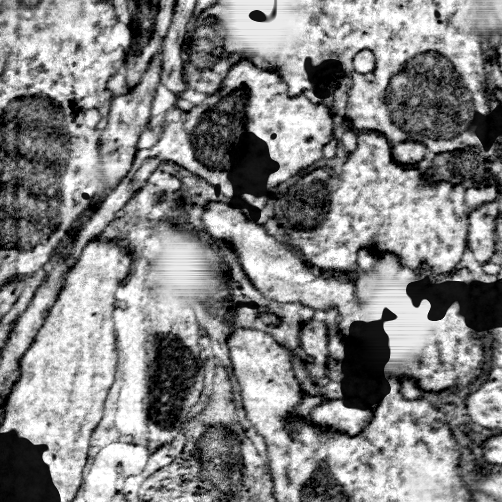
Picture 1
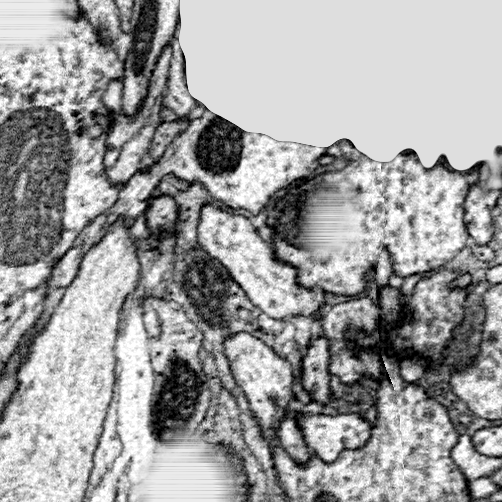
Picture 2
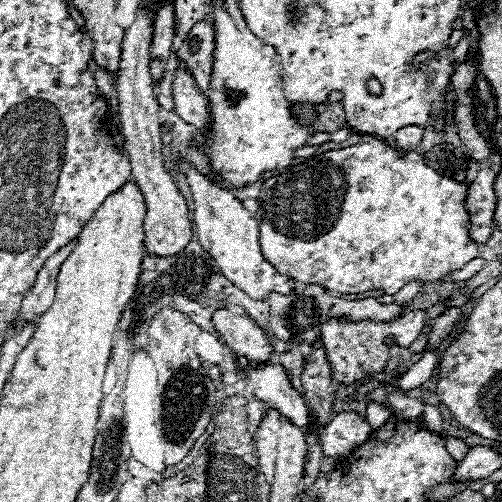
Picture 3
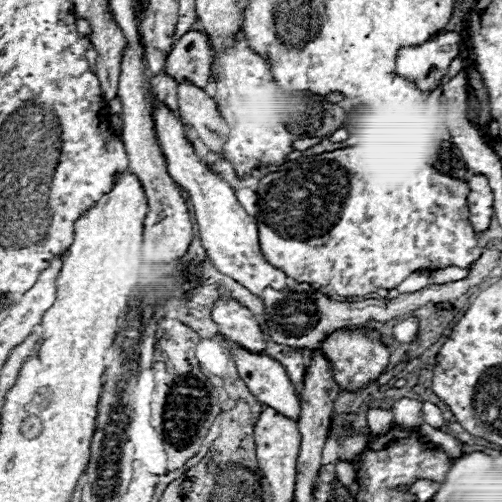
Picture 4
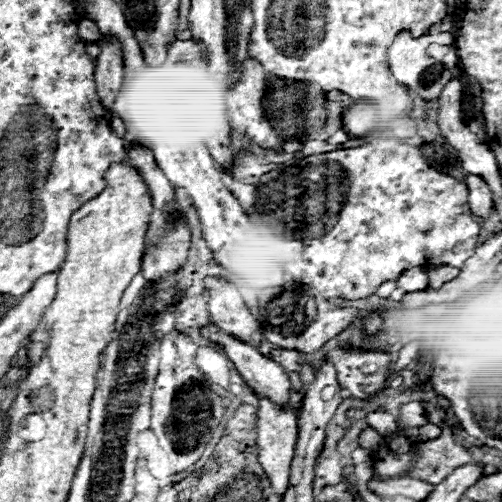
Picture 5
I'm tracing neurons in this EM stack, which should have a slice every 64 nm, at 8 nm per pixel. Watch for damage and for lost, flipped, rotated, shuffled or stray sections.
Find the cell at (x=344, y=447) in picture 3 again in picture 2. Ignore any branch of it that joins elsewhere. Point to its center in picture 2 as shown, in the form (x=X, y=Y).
(x=327, y=436)

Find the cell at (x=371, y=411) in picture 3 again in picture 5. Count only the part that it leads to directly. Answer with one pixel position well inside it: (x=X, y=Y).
(x=384, y=424)

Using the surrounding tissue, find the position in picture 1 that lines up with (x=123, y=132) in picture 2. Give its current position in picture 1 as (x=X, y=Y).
(x=122, y=119)

